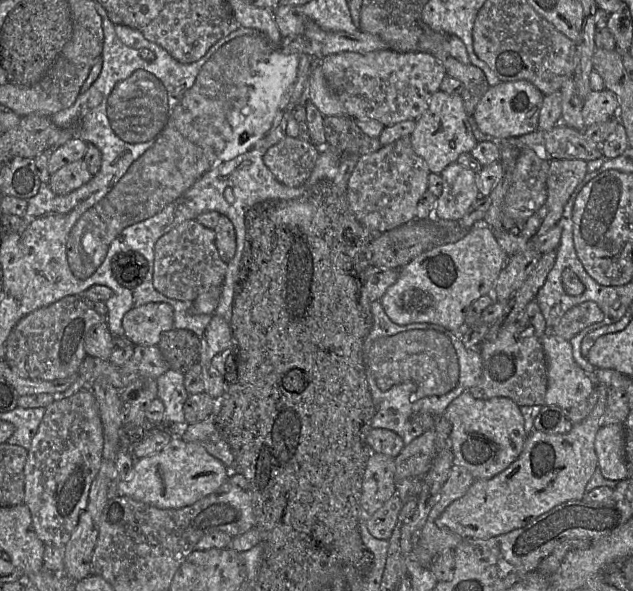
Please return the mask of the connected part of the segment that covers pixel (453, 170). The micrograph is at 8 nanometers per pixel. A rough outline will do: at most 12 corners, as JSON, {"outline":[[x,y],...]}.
{"outline":[[458,162],[440,173],[434,218],[458,221],[479,197],[476,174]]}

